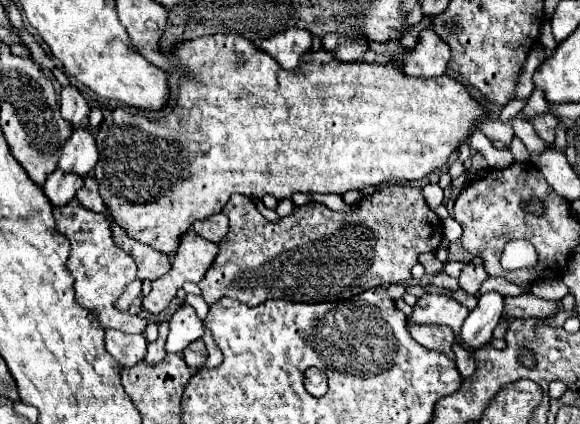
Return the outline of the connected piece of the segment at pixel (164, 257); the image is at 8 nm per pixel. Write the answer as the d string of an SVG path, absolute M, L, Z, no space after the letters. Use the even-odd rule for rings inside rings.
M112 224L112 236L114 242L126 250L128 254L134 256L136 266L138 266L138 278L140 280L156 280L160 276L164 276L164 272L170 270L172 266L172 256L168 254L160 254L156 250L152 250L150 246L132 240L124 230L120 230L116 224Z

